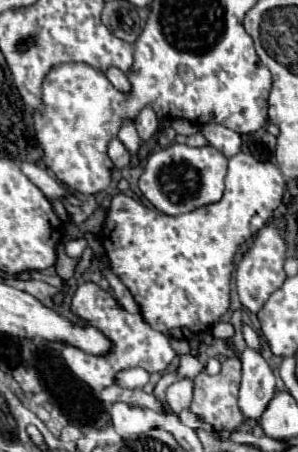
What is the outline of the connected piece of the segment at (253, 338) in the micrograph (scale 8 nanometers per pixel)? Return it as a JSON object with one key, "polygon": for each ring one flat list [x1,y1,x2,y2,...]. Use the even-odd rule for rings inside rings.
{"polygon":[[243,323,242,333,248,347,257,349,257,351,262,350,259,335,255,330,253,330,249,325]]}

